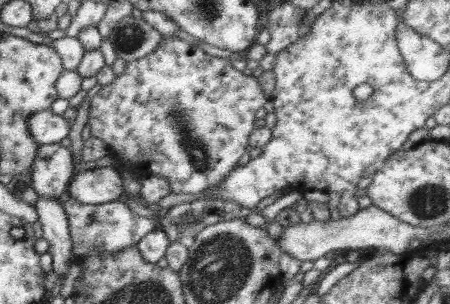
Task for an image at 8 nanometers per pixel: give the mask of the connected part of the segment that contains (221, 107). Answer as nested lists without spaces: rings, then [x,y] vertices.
[[[163,36],[158,47],[150,55],[128,62],[121,76],[115,77],[109,85],[102,86],[102,90],[90,102],[87,124],[90,125],[91,136],[103,140],[116,159],[118,157],[125,158],[125,161],[134,163],[135,167],[139,167],[139,165],[144,167],[146,173],[165,177],[165,179],[169,180],[169,191],[174,193],[200,193],[210,187],[215,187],[215,185],[218,186],[237,166],[237,161],[246,153],[246,147],[249,146],[251,132],[256,128],[256,112],[260,108],[268,108],[269,104],[270,99],[265,97],[258,79],[244,75],[242,71],[237,71],[232,66],[231,60],[209,55],[200,46],[190,45],[190,43],[178,37],[169,38]]]

